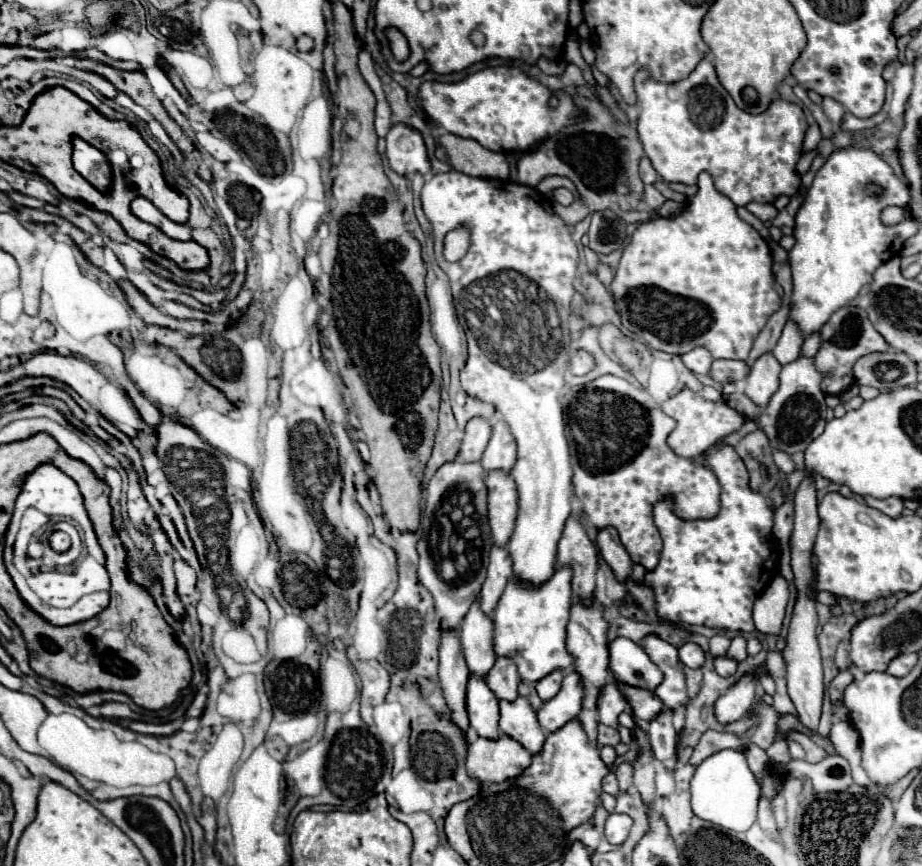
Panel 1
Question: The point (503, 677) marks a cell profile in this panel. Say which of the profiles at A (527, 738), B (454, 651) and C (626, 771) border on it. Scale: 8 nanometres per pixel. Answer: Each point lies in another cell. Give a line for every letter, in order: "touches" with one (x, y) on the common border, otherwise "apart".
A: touches (509, 701)
B: apart
C: apart

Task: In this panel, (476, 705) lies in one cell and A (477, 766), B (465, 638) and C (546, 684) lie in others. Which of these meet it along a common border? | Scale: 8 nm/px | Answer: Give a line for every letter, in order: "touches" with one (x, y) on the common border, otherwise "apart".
A: touches (486, 738)
B: touches (478, 676)
C: apart

